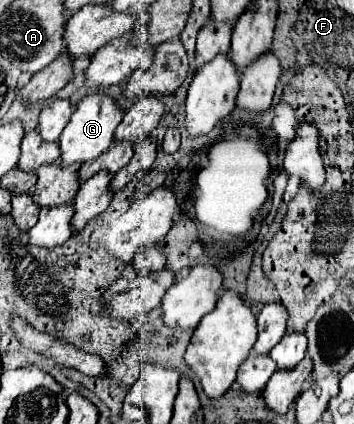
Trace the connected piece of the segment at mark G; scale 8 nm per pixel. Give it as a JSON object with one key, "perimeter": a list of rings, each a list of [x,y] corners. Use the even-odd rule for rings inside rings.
{"perimeter":[[[103,91],[85,95],[83,99],[77,101],[75,111],[71,115],[71,121],[67,123],[67,129],[63,129],[63,135],[59,137],[59,147],[61,147],[61,165],[71,165],[71,163],[87,163],[95,157],[99,157],[113,141],[113,133],[117,125],[123,119],[121,107],[115,103],[113,97],[105,95]]]}

